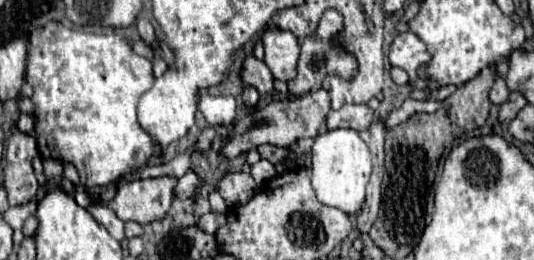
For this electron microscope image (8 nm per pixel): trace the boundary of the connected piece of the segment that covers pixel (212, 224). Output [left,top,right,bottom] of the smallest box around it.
[198,212,226,234]

